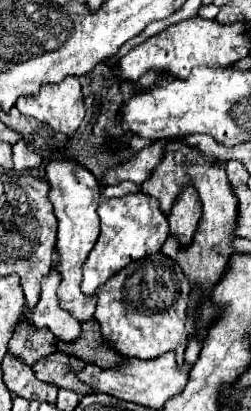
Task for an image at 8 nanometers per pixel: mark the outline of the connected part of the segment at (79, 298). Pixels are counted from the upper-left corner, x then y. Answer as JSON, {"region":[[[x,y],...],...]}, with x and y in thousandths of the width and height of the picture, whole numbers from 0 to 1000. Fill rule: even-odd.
{"region":[[[223,389],[183,404],[183,438],[199,448],[191,482],[215,501],[215,521],[231,530],[231,589],[223,589],[223,657],[239,662],[247,681],[231,696],[231,735],[271,759],[295,764],[295,774],[327,788],[351,783],[375,769],[382,725],[343,720],[319,706],[327,686],[327,642],[351,623],[351,613],[375,603],[390,564],[398,564],[398,535],[382,521],[382,506],[398,496],[398,453],[382,433],[327,409],[319,399],[287,389]]]}

